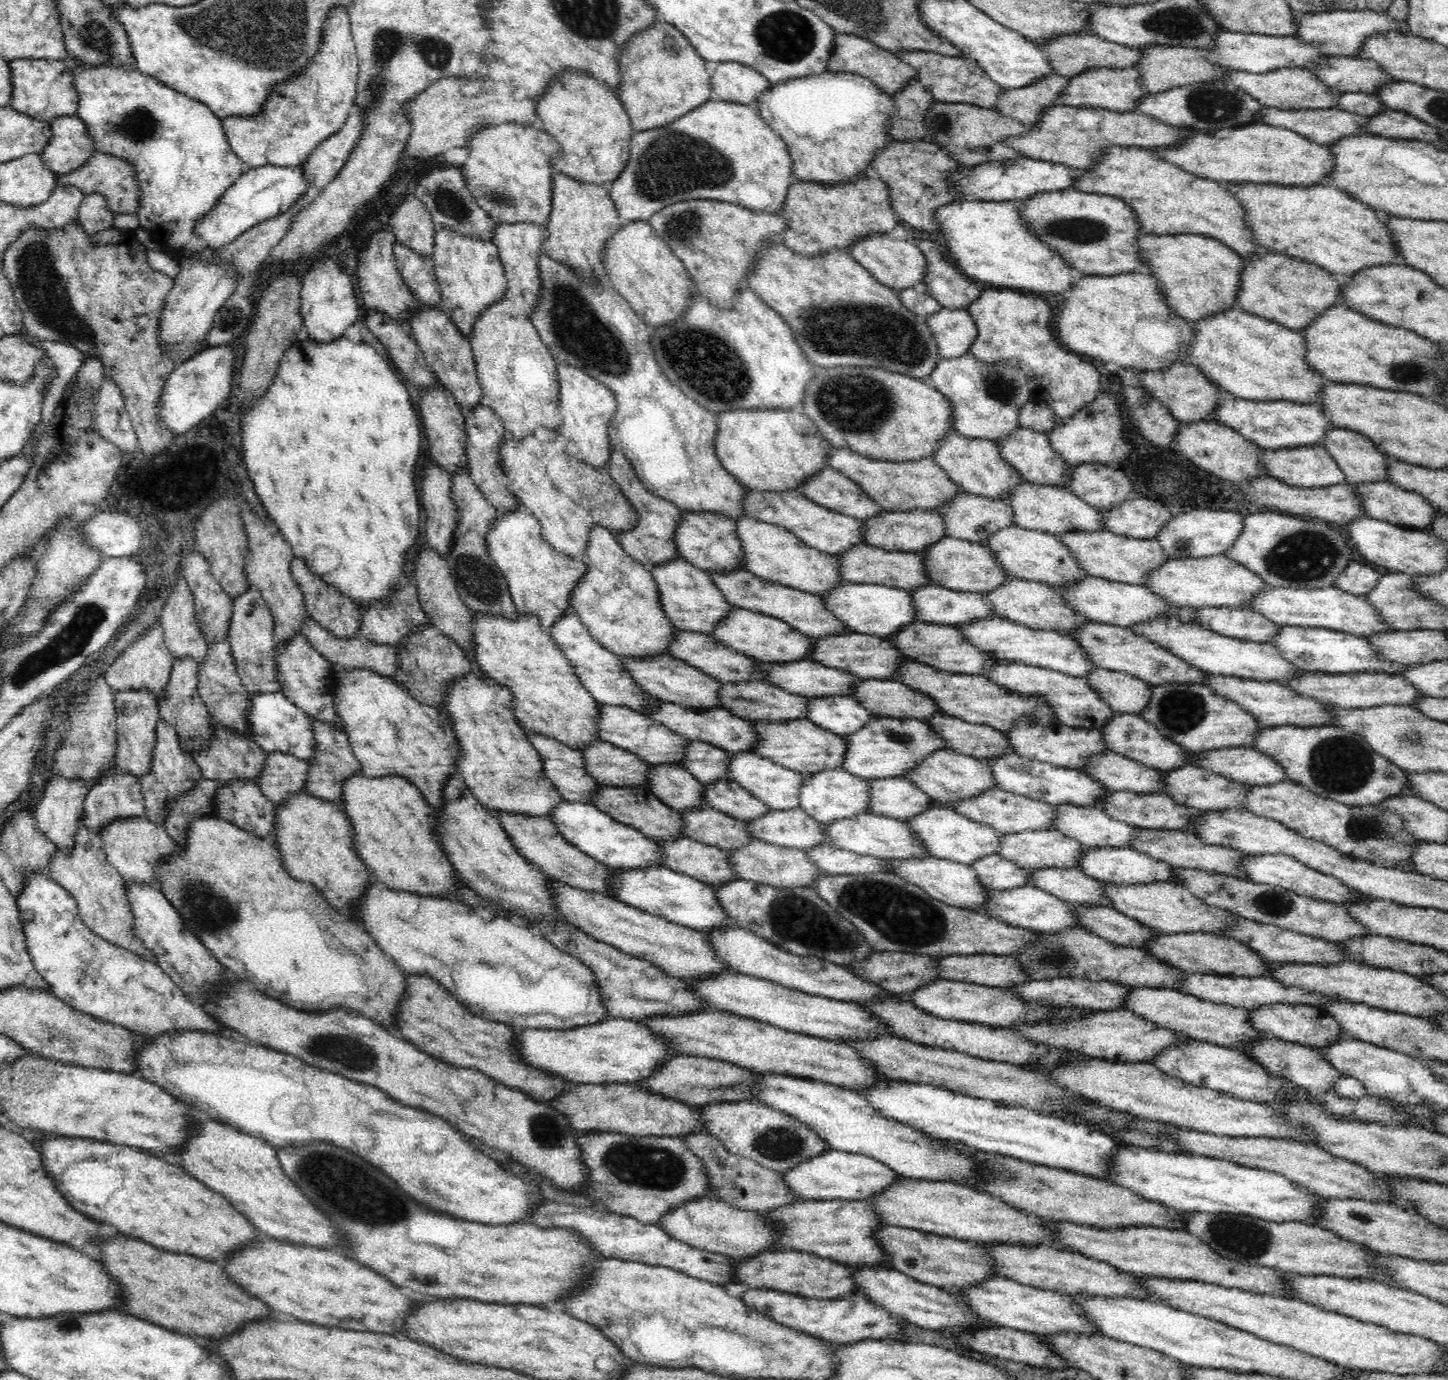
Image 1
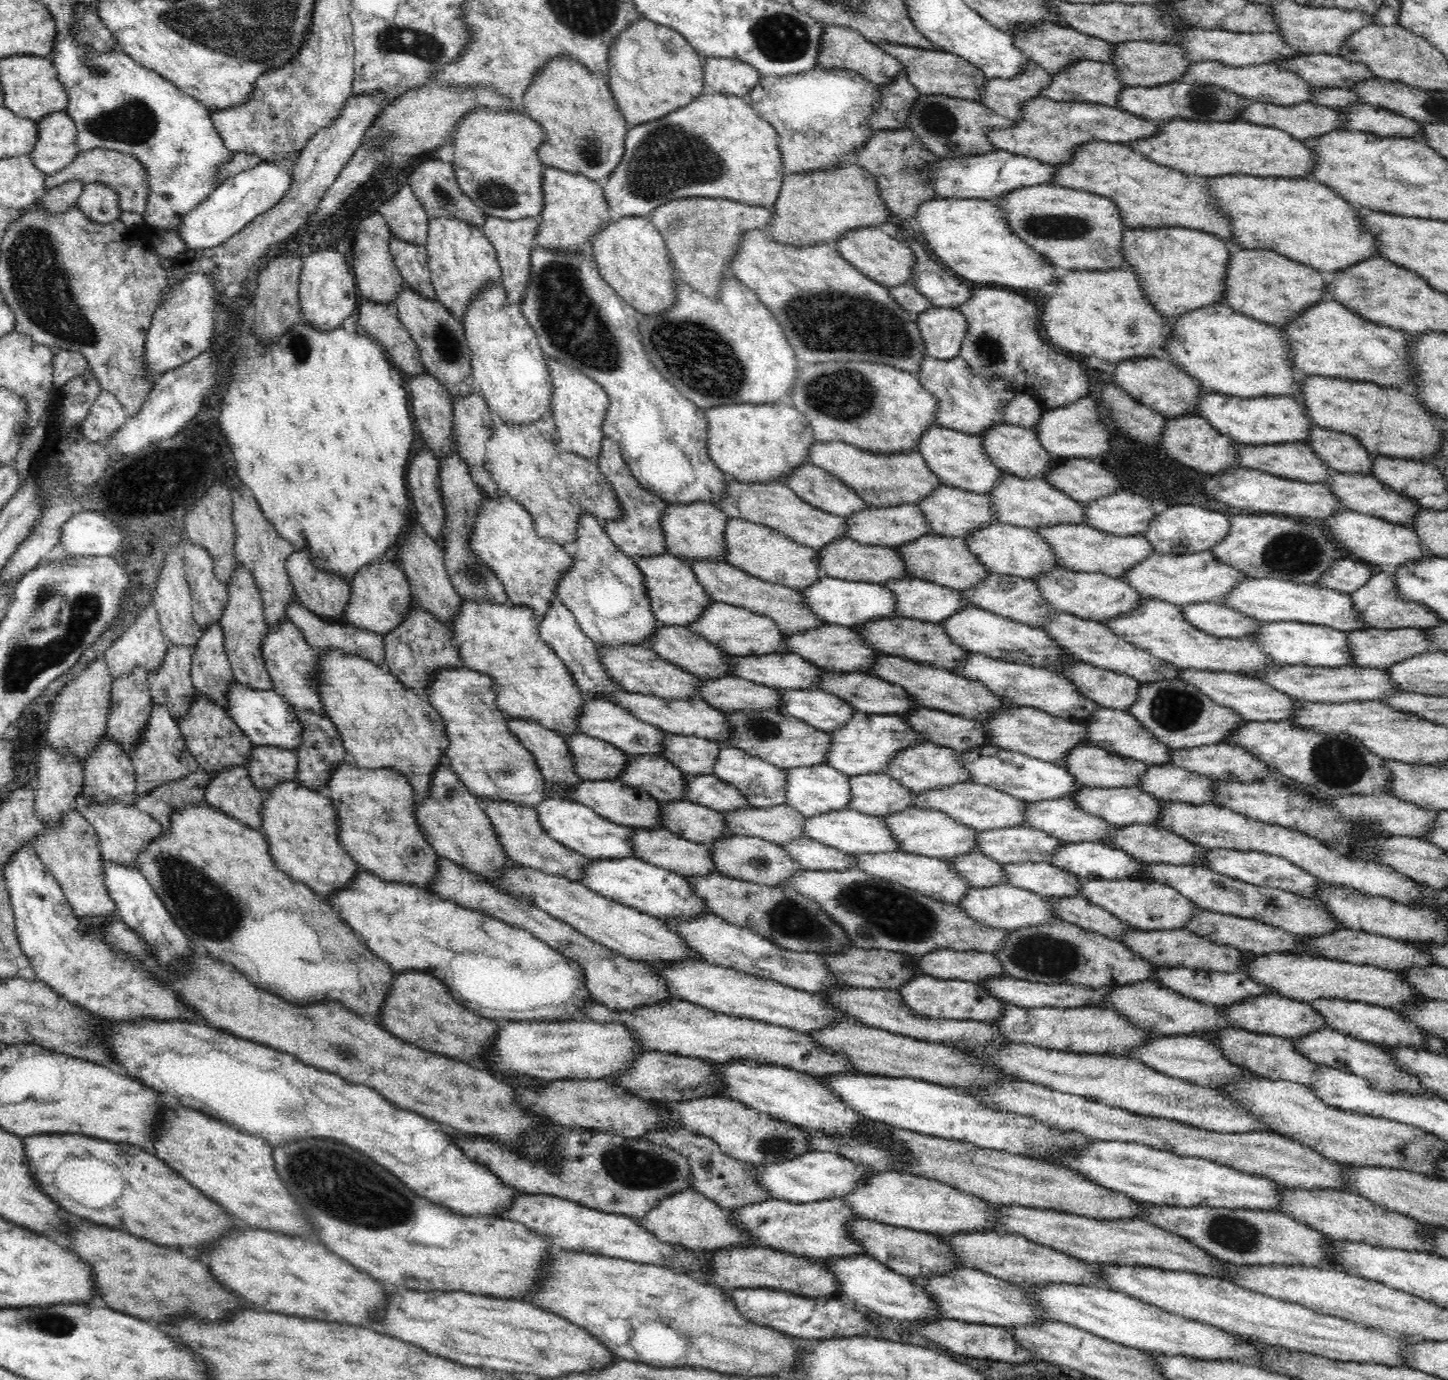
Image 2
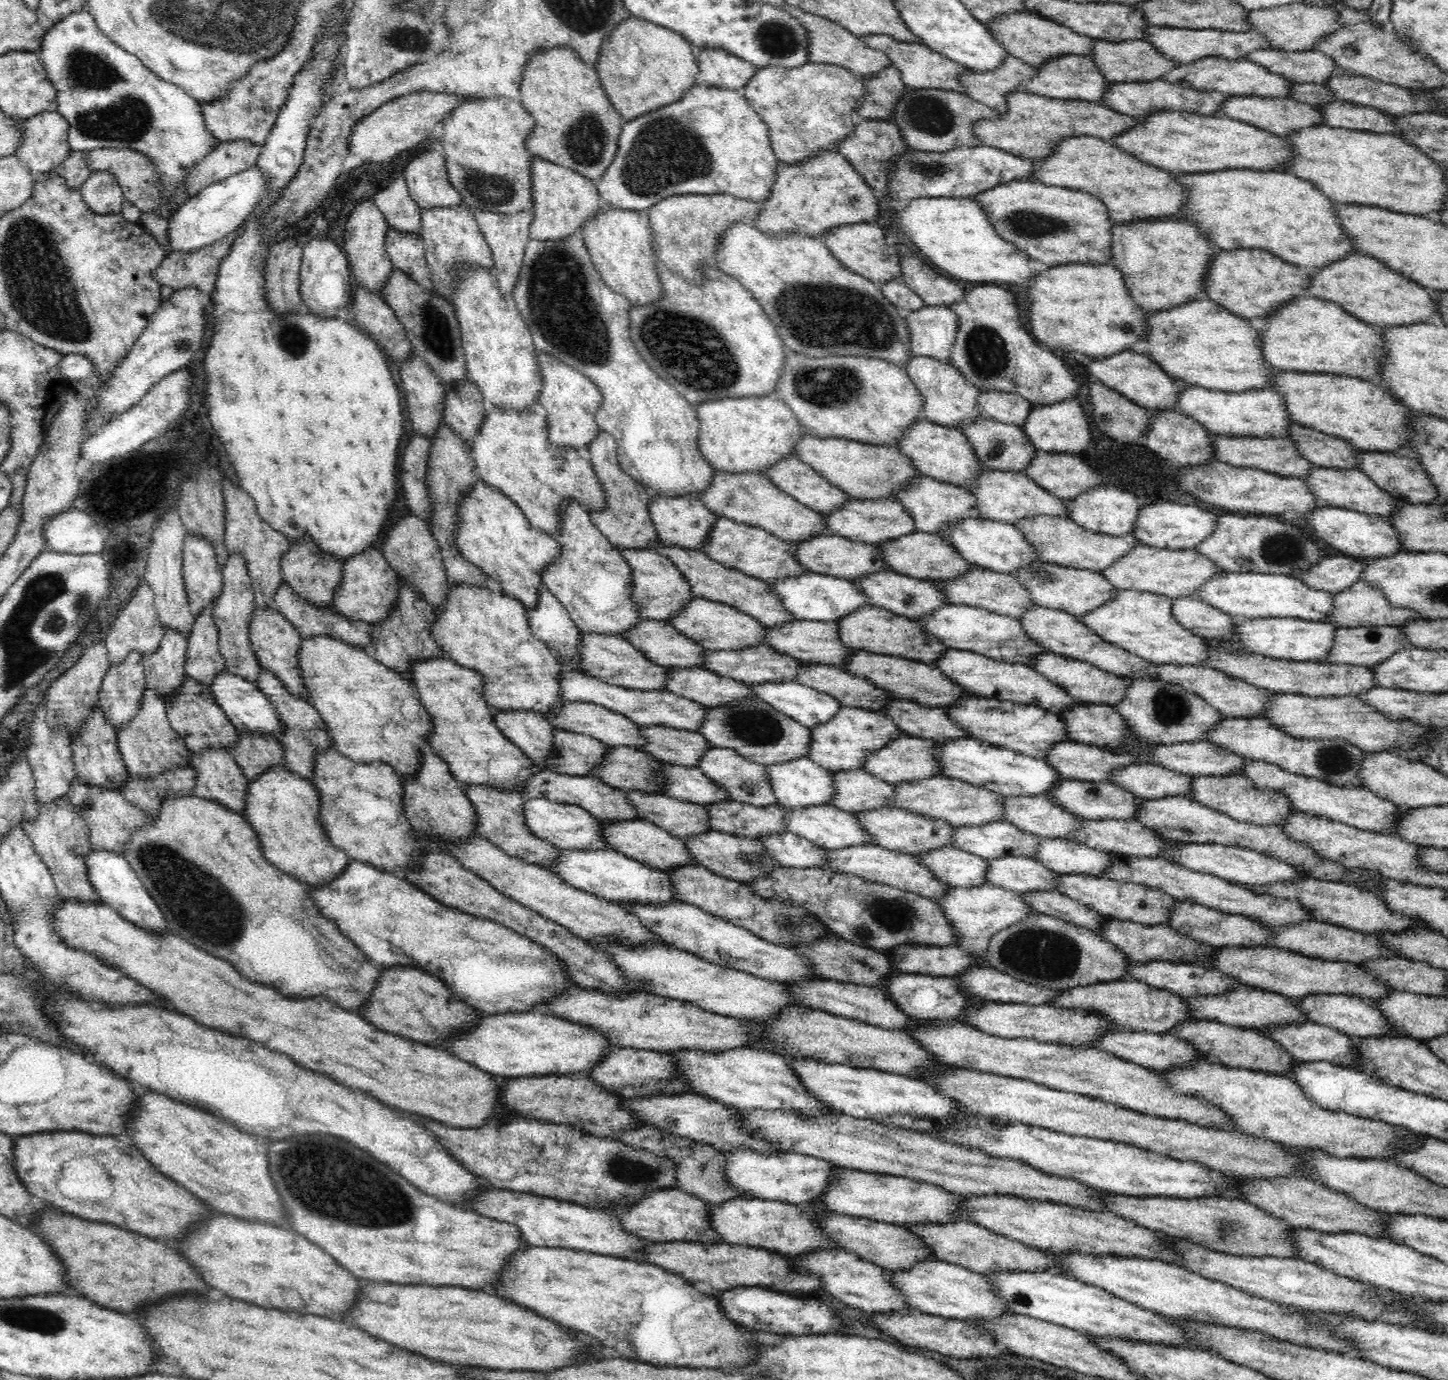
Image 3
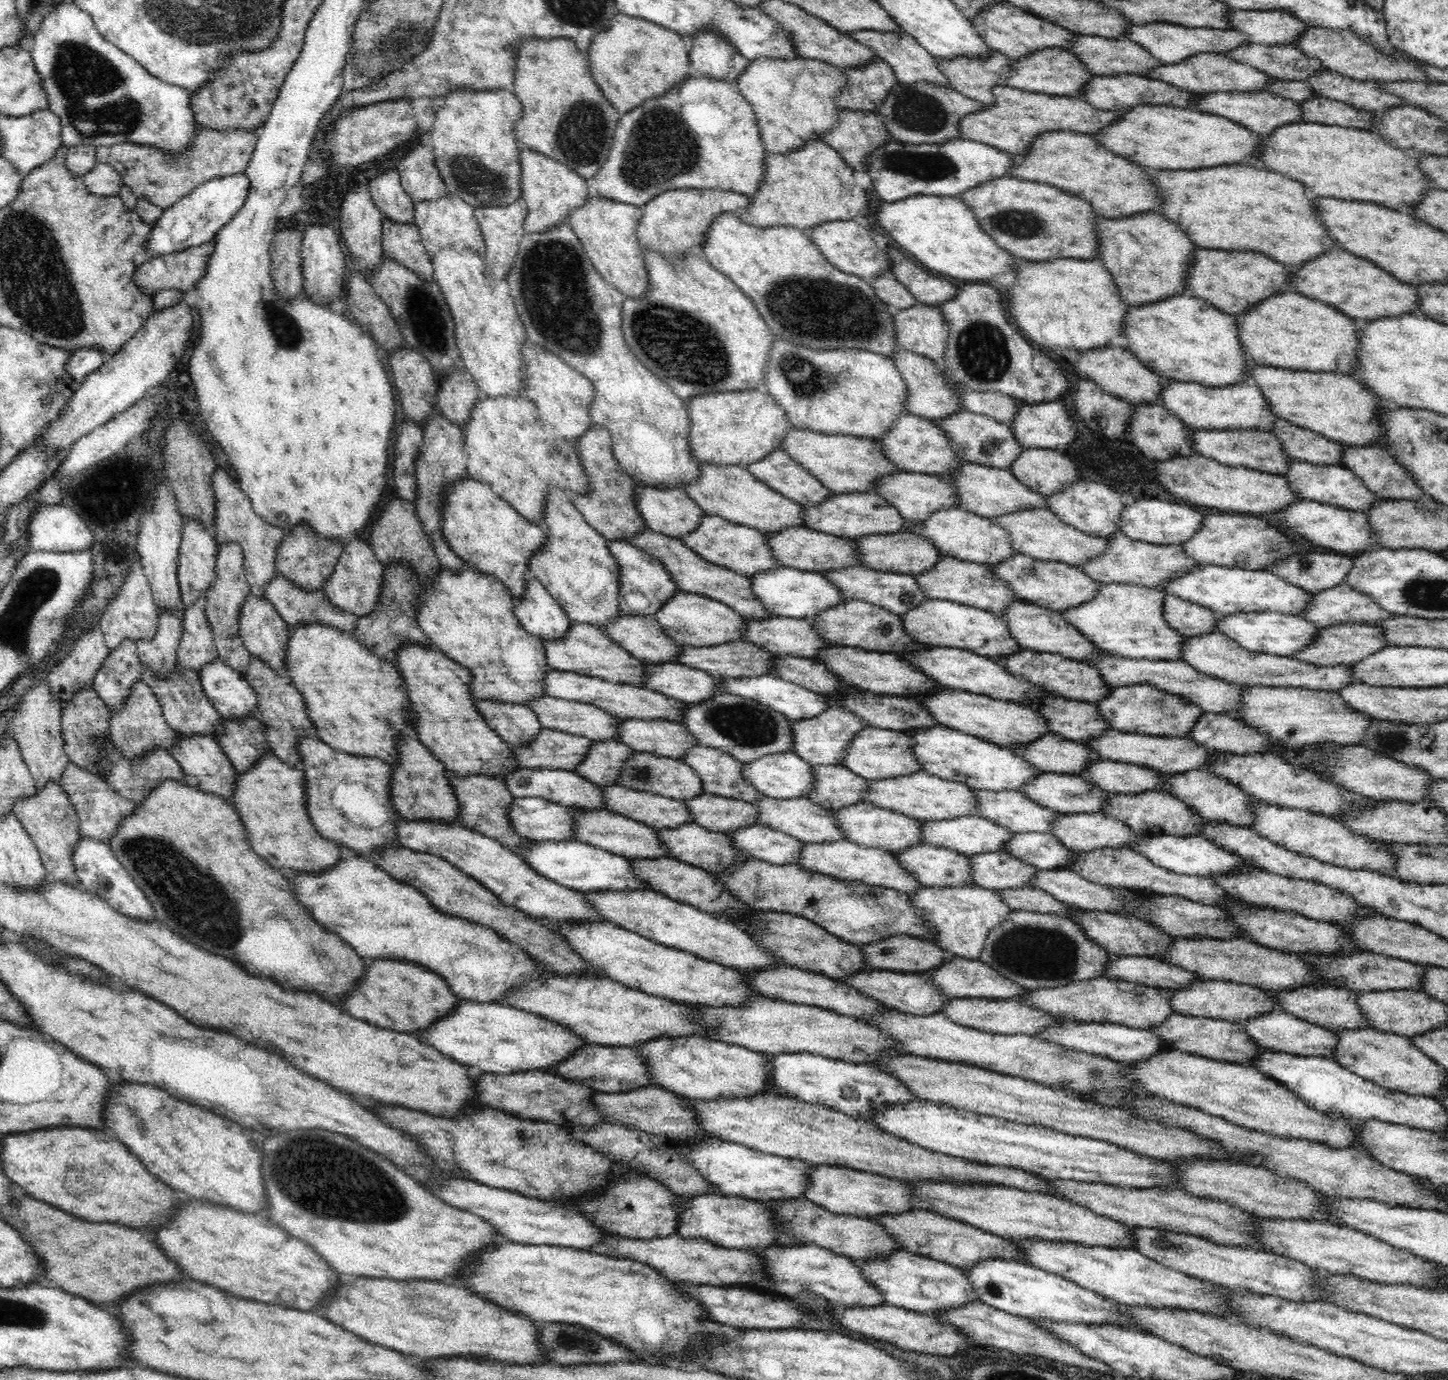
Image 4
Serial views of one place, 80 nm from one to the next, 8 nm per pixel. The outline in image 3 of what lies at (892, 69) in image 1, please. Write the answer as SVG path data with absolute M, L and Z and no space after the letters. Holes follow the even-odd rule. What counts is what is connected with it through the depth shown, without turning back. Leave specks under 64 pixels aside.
M784 3L780 7L788 14L792 15L794 19L798 19L798 21L806 27L806 31L808 31L807 38L809 38L807 59L810 62L838 65L839 67L850 70L863 78L875 75L882 69L893 65L887 54L884 54L881 50L866 46L866 43L861 37L850 33L842 26L839 26L826 18L804 12L802 9L794 7L788 3Z

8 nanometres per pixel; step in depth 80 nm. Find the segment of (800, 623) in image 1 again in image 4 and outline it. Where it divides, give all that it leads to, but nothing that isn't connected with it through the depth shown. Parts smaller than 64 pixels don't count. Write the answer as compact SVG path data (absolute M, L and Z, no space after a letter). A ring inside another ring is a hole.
M644 529L626 541L657 558L664 565L667 572L669 572L677 588L723 602L746 619L776 617L775 614L768 612L763 607L763 604L754 596L753 590L751 590L751 582L747 575L738 574L733 570L712 564L712 562L706 562L678 538L655 533L652 529Z

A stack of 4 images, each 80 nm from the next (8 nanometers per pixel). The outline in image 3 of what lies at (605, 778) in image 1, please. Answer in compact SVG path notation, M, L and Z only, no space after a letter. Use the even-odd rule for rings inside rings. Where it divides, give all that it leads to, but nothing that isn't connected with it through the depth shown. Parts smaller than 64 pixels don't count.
M554 729L551 755L547 758L545 766L547 766L547 770L553 770L560 774L578 776L590 775L596 767L601 767L601 764L605 759L607 748L608 745L587 734L578 734L572 731Z

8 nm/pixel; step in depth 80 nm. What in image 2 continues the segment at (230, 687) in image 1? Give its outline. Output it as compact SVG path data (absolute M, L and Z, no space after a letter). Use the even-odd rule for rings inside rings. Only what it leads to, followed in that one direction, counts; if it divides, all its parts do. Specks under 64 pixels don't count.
M210 623L205 629L202 628L202 636L196 644L193 651L191 662L191 677L193 686L206 697L224 707L227 712L227 704L225 704L227 686L235 679L229 658L226 654L226 645L224 645L223 630L220 628L219 623Z

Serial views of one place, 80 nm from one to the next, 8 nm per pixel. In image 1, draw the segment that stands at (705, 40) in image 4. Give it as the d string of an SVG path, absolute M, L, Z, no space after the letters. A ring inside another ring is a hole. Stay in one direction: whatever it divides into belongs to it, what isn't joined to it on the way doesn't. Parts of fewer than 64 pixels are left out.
M719 62L711 76L711 99L748 105L769 91L772 83L739 62Z

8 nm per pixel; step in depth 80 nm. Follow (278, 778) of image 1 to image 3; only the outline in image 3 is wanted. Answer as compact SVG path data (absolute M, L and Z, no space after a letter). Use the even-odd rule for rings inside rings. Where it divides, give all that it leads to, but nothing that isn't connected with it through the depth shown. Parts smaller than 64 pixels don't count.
M242 731L230 749L234 760L250 781L263 775L272 765L285 767L283 748L274 737Z

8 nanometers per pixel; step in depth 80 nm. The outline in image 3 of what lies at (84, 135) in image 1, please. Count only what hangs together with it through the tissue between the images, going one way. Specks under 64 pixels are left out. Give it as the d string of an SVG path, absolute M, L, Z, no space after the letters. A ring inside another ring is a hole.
M46 111L30 118L17 119L17 126L21 128L23 137L13 155L30 169L34 179L40 179L44 173L62 166L71 148L68 138L69 124L60 113Z

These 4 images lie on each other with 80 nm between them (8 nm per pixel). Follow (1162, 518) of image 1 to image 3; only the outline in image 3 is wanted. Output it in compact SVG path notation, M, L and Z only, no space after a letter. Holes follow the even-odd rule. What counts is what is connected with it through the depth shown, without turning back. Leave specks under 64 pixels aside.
M1104 485L1090 489L1078 497L1065 499L1065 502L1070 521L1076 522L1076 525L1086 530L1117 537L1131 532L1135 518L1142 512L1144 506L1134 494L1128 494L1121 489Z

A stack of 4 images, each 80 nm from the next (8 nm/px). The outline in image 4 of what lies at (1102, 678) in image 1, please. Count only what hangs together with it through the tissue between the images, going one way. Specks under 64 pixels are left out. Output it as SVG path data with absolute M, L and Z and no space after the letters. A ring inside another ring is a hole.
M1024 649L1014 656L998 658L994 661L998 664L1003 664L1003 667L1010 674L1016 674L1021 678L1031 680L1038 688L1043 688L1046 692L1052 692L1057 696L1066 697L1075 701L1097 703L1114 689L1101 679L1099 672L1093 666L1090 666L1088 662L1068 659L1062 657L1060 654L1038 654L1029 649Z

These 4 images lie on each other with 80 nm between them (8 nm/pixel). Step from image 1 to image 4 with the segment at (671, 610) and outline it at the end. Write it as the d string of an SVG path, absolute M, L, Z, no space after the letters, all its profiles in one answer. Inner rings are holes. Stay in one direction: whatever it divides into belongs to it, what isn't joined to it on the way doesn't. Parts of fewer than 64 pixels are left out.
M608 540L610 554L619 566L619 601L621 612L626 615L655 616L658 609L680 588L672 580L664 565L626 540Z

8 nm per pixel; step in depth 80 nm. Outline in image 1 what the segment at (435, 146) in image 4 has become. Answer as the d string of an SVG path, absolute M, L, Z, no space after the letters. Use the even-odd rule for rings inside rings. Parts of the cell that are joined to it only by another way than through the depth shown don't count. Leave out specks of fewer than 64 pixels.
M517 122L486 125L467 142L468 159L459 165L468 192L488 215L508 224L544 225L552 210L551 159L561 153L558 142L546 131Z

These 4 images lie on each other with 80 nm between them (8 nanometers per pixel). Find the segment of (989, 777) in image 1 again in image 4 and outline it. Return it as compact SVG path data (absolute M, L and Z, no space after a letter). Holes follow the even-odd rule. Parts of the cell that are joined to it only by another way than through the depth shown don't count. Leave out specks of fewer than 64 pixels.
M864 727L849 742L841 765L870 781L909 775L916 771L922 771L917 761L918 758L911 753L912 745L911 736L906 732Z

